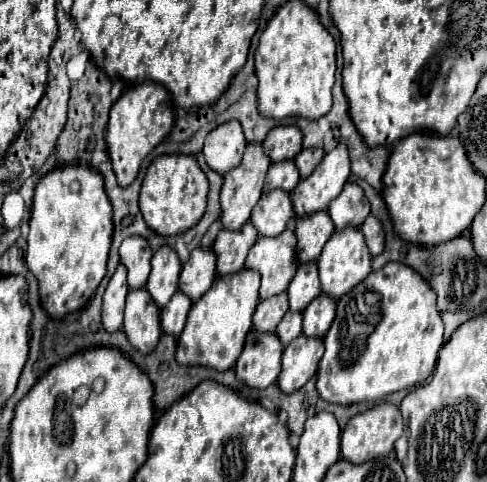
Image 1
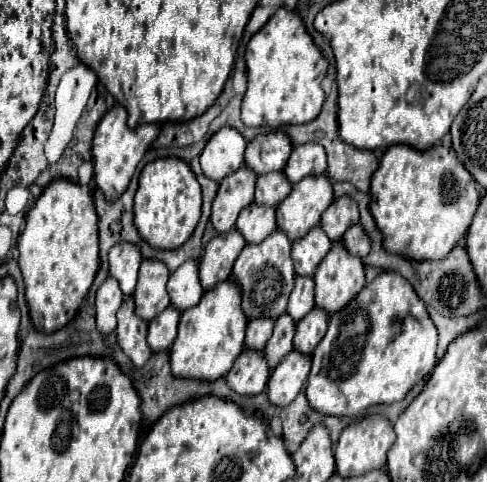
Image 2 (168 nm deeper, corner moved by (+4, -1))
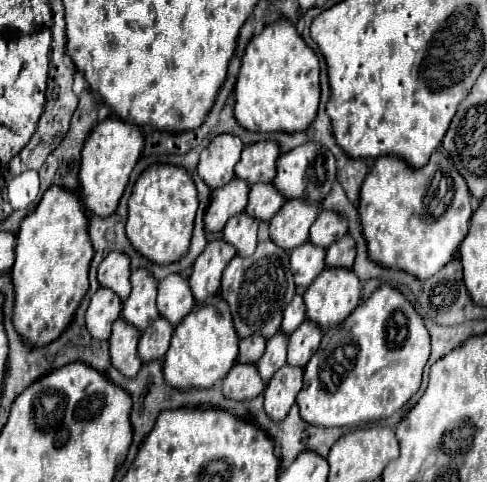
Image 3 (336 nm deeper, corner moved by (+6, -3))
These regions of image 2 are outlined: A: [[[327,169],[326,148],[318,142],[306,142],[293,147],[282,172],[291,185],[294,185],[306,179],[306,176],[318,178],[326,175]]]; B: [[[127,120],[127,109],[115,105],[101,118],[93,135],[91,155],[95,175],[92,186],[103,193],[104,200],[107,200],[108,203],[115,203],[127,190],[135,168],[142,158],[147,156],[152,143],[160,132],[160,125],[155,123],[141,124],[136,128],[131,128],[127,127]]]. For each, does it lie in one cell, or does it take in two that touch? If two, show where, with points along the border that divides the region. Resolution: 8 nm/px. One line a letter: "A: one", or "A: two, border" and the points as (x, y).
A: one
B: one

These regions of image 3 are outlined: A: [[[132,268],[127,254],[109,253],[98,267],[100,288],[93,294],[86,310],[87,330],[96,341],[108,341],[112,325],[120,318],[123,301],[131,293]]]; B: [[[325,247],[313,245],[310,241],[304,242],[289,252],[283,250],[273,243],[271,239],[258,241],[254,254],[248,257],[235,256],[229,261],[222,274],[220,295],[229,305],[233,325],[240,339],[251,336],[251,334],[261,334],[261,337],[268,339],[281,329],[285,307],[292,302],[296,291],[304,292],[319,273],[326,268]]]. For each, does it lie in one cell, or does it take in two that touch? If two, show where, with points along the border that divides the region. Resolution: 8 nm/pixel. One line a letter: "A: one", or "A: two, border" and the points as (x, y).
A: two, border (100, 287), (103, 286), (111, 289), (122, 301)
B: two, border (289, 252), (289, 268), (297, 289)

